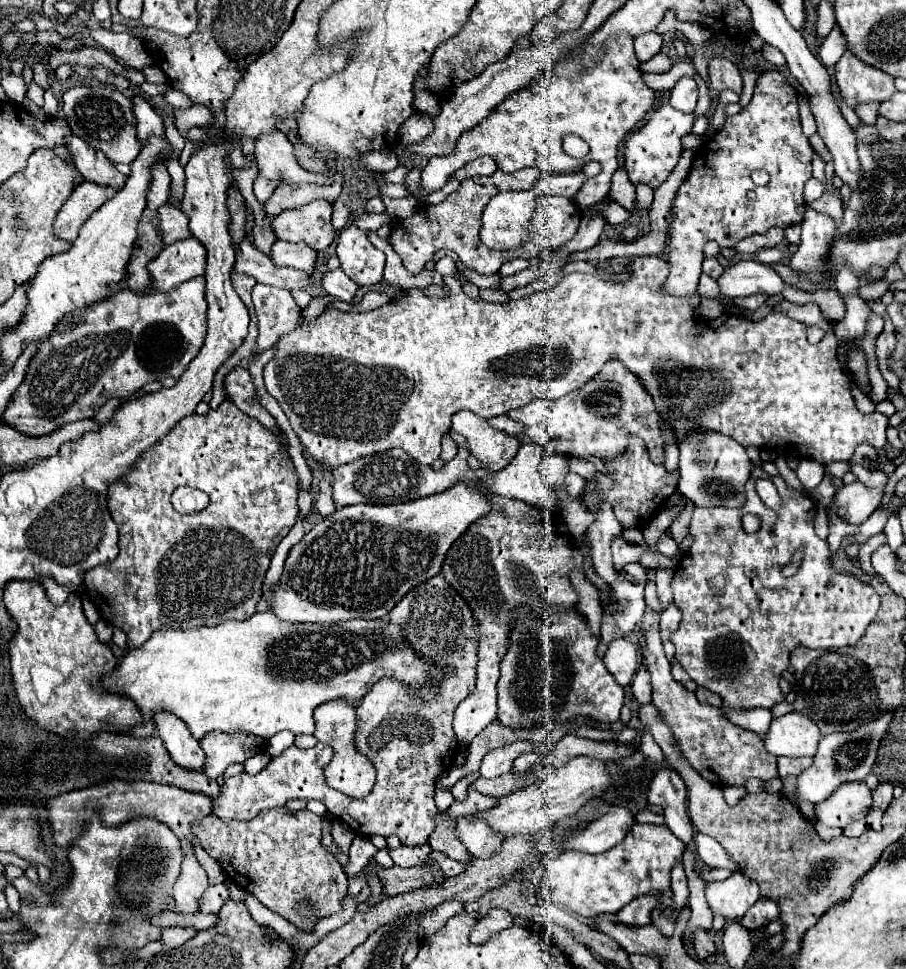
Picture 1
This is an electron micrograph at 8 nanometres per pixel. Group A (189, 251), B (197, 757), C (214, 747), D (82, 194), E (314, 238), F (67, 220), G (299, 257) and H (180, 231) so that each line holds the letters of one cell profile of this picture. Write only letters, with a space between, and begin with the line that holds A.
A
B
C
D F
E
G
H

